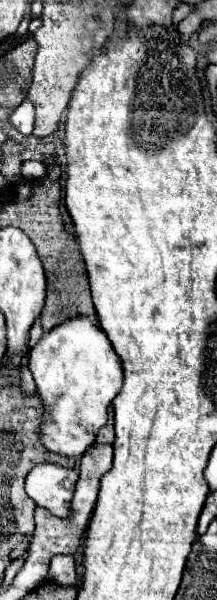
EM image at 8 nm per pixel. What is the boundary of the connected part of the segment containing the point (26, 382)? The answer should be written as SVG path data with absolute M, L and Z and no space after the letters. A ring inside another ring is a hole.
M24 356L20 365L20 388L22 388L22 392L36 392L34 379L27 364L28 356Z

